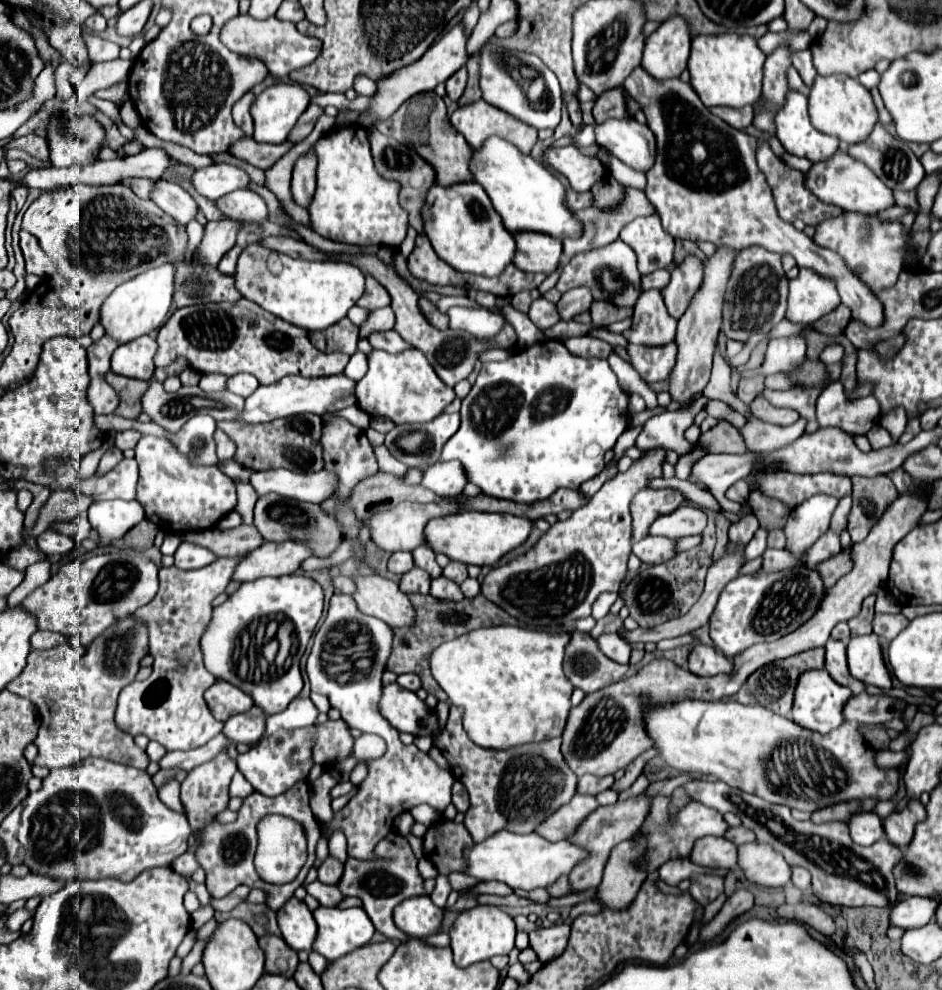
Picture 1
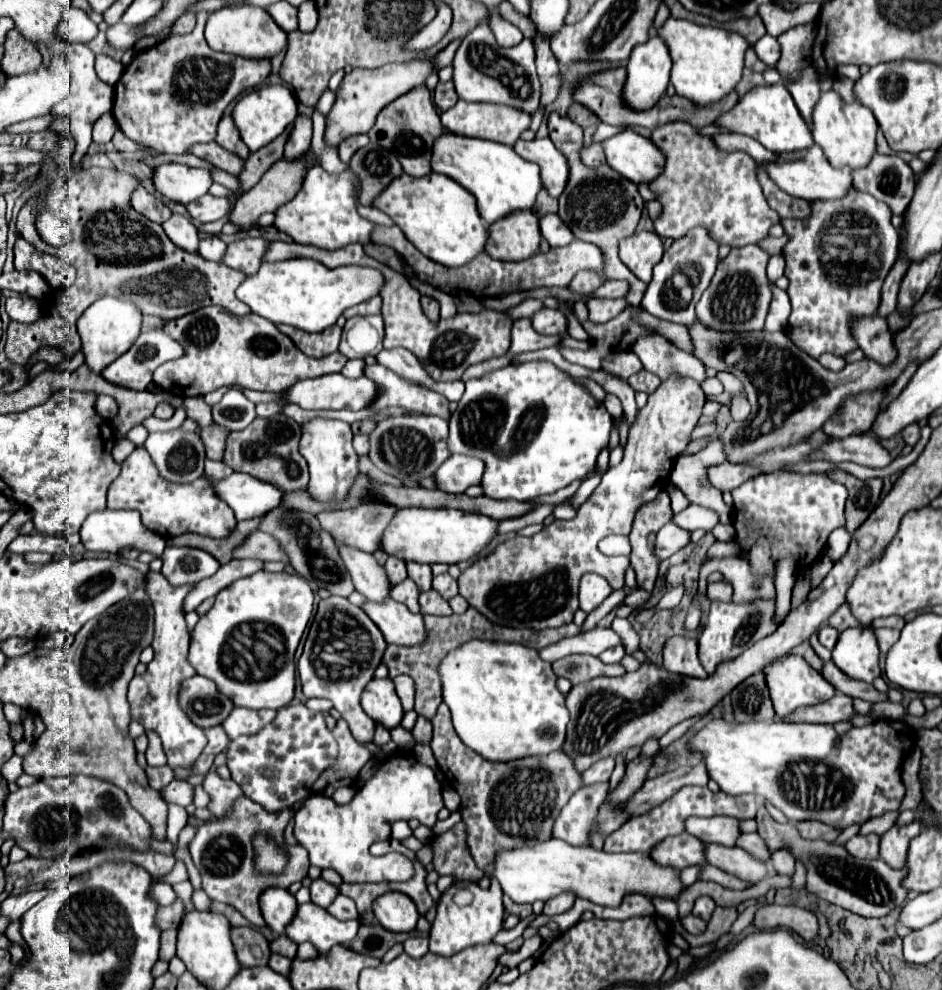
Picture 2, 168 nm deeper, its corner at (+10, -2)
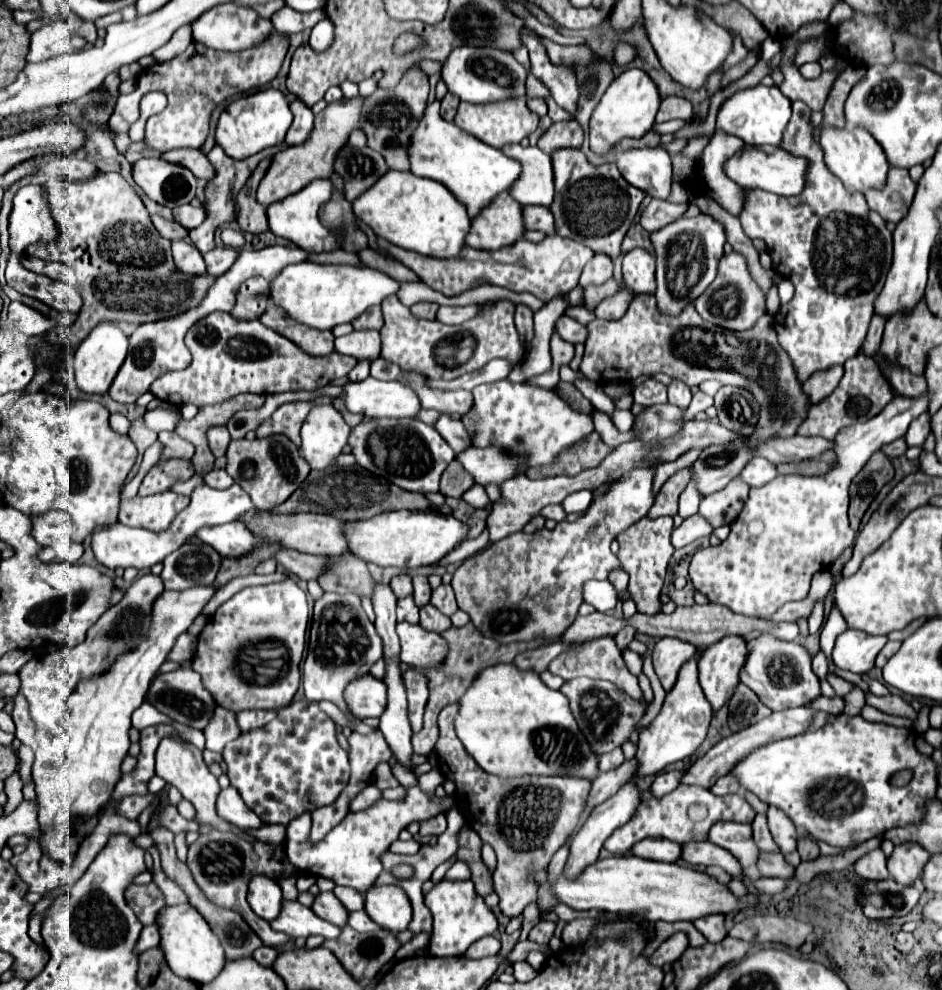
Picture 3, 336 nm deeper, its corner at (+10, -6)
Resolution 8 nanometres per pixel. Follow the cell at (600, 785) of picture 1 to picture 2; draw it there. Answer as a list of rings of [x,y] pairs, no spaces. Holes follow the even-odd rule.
[[[608,757],[604,761],[596,761],[590,769],[586,769],[582,773],[582,785],[586,787],[586,785],[594,785],[594,783],[604,783],[610,779],[612,771],[614,771],[614,759],[612,757]]]

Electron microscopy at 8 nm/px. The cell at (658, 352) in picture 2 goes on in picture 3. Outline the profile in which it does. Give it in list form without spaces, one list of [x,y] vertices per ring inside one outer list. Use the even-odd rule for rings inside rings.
[[[674,379],[672,385],[668,387],[668,403],[676,405],[676,407],[680,407],[680,409],[688,409],[690,401],[692,401],[690,389],[688,389],[684,383],[680,383],[680,381]]]

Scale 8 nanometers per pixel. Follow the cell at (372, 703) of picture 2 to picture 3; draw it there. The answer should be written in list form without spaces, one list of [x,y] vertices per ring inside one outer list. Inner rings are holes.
[[[368,673],[348,683],[348,687],[344,689],[344,701],[350,713],[360,719],[380,717],[386,703],[386,685]]]

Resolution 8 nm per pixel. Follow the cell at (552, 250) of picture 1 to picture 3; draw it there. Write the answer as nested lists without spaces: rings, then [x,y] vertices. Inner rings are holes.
[[[498,193],[480,213],[472,219],[472,227],[466,235],[466,245],[476,249],[500,249],[504,245],[522,239],[522,205],[516,203],[508,193]]]

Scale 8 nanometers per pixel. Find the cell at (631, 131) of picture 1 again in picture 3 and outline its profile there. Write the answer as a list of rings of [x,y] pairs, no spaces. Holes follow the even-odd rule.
[[[662,147],[620,151],[616,165],[630,185],[654,199],[668,199],[672,189],[672,161]]]

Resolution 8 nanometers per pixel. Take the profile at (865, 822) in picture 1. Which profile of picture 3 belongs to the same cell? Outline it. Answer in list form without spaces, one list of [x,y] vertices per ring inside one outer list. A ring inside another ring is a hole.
[[[874,849],[872,853],[866,853],[862,859],[854,863],[854,869],[862,879],[870,879],[870,881],[882,881],[890,877],[882,849]]]

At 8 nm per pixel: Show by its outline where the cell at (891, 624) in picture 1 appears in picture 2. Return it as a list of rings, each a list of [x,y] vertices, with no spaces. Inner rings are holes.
[[[874,629],[876,633],[876,639],[878,639],[878,647],[882,653],[886,653],[900,637],[900,631],[898,629]]]

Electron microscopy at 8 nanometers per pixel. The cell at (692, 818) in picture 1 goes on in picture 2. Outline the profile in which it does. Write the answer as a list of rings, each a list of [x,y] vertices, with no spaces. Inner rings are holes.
[[[688,817],[684,821],[684,829],[690,835],[700,837],[704,843],[718,843],[726,847],[732,847],[740,835],[738,821],[734,817]]]

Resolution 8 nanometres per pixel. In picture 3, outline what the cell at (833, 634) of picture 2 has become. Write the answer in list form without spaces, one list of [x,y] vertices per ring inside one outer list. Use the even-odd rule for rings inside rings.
[[[822,651],[812,659],[812,669],[814,669],[814,673],[816,673],[820,679],[826,677],[826,673],[828,673],[828,661],[826,661],[826,657],[824,657]]]

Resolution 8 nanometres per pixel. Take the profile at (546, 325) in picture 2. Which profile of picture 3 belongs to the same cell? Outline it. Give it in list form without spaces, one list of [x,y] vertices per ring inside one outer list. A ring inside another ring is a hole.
[[[562,315],[556,323],[556,331],[560,333],[560,337],[572,345],[576,343],[584,343],[586,337],[588,337],[588,329],[584,325],[580,325],[576,319],[568,317],[568,315]]]

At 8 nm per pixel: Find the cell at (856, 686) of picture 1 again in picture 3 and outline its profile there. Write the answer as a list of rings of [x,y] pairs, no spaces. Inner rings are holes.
[[[872,693],[866,695],[866,703],[880,709],[882,713],[888,713],[888,715],[898,715],[898,717],[908,717],[912,721],[918,719],[918,711],[914,711],[900,695],[886,695],[886,697],[876,697]]]

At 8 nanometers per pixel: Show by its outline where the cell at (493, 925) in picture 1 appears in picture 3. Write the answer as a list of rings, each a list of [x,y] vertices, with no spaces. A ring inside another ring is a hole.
[[[442,879],[432,887],[430,893],[424,895],[424,901],[434,917],[434,933],[432,933],[428,951],[436,957],[464,955],[464,951],[474,941],[478,941],[480,937],[492,935],[498,929],[498,921],[496,921],[494,913],[484,903],[484,899],[474,891],[474,883],[470,879],[468,881]]]

